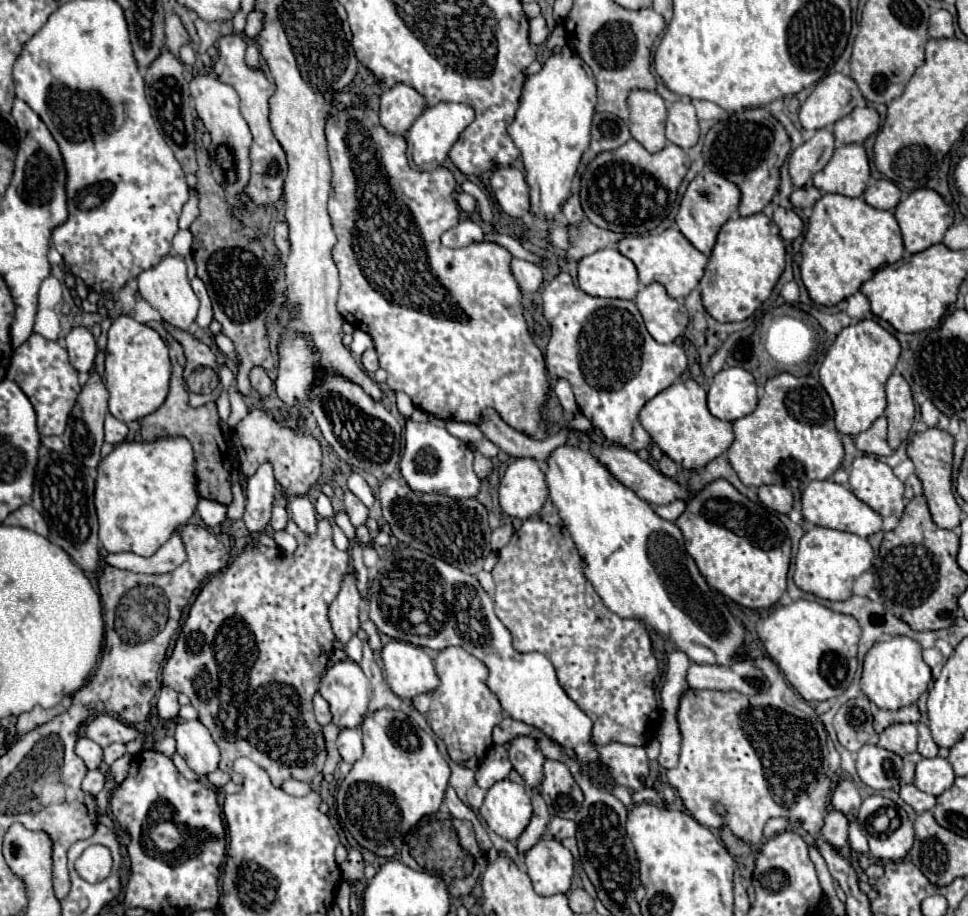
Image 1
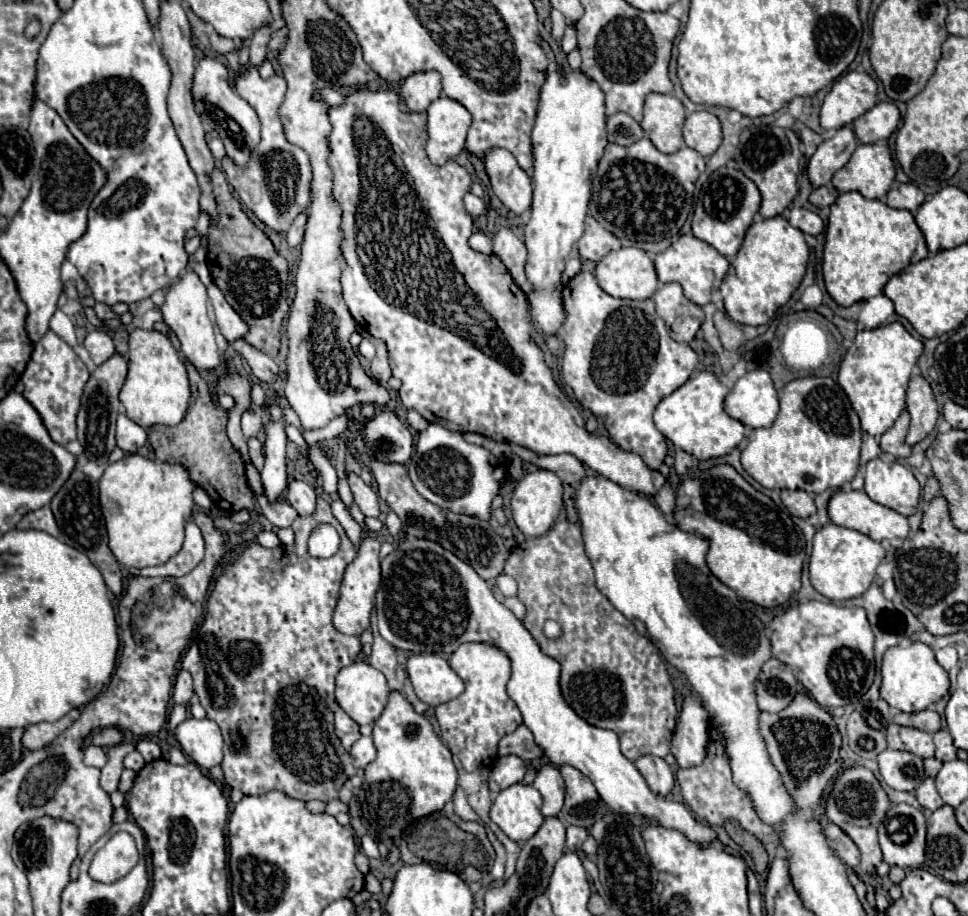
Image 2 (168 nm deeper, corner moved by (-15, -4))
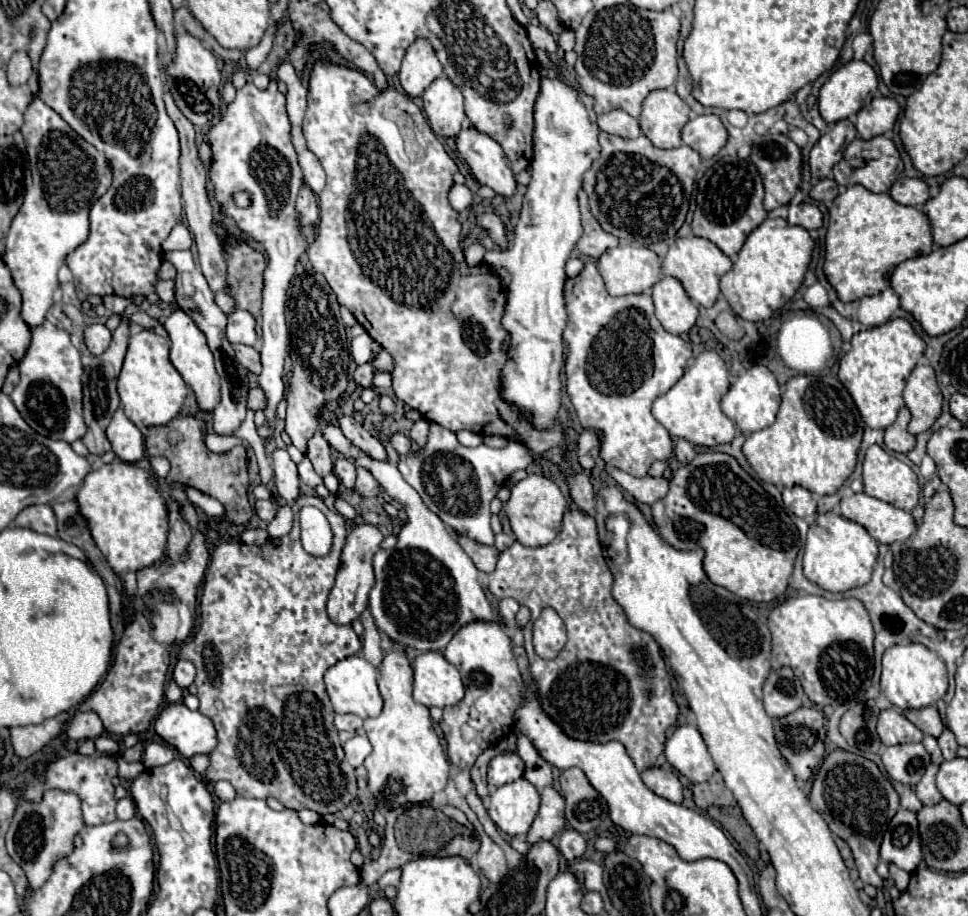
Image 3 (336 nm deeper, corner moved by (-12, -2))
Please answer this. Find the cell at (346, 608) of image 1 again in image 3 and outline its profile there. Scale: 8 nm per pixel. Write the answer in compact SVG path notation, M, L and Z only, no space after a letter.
M357 524L347 534L345 546L341 550L341 566L337 572L337 580L335 580L335 586L331 588L329 600L327 600L327 612L335 624L351 624L367 608L369 592L375 584L371 562L373 562L373 554L379 550L381 542L383 542L383 534L371 524Z

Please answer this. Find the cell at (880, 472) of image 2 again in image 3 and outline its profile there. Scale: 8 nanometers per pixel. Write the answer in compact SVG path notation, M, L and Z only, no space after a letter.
M873 444L865 454L863 486L865 494L907 512L919 502L917 474L877 444Z

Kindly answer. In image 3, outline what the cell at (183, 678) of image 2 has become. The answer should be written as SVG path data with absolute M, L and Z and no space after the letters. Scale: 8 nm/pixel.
M179 660L177 666L175 666L175 670L173 670L173 678L185 690L195 680L195 666L193 666L193 662Z

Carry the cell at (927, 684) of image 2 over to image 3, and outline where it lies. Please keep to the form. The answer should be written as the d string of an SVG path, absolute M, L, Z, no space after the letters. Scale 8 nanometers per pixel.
M899 644L891 646L883 654L881 692L901 710L925 708L935 704L947 692L947 668L943 660L921 644Z

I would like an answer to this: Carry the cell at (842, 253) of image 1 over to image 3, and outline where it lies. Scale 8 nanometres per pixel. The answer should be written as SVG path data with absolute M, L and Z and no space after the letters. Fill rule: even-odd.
M861 184L849 186L833 200L825 240L824 273L839 300L853 302L879 294L891 284L893 270L909 260L933 250L931 222L925 212L895 202L889 194L875 194ZM859 232L875 232L859 240Z

